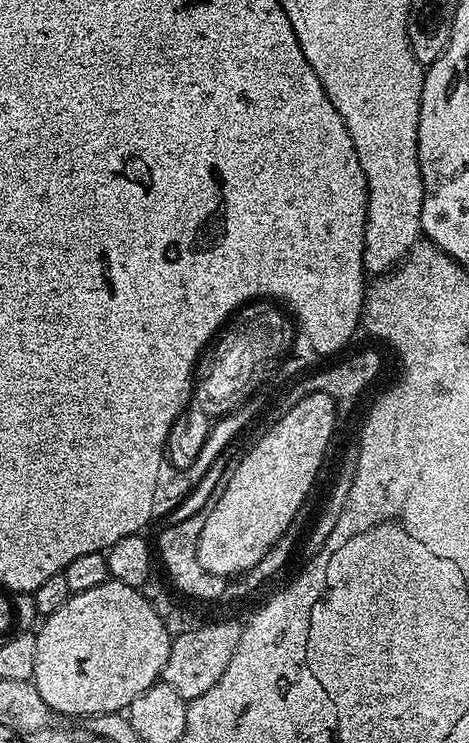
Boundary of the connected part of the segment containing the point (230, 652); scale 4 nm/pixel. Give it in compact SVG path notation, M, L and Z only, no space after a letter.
M220 620L217 624L204 622L200 628L187 631L175 637L170 646L170 658L166 658L166 666L162 673L163 683L174 686L178 694L186 701L198 698L222 678L222 670L234 658L234 650L240 641L242 628L232 620Z

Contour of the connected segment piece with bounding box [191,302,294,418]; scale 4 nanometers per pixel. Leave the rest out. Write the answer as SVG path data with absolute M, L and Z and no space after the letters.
M264 302L249 303L239 309L238 316L244 320L264 320L264 324L244 324L241 328L232 329L229 327L200 353L191 395L196 412L207 418L227 416L240 405L247 405L249 397L261 387L259 384L264 384L271 378L272 371L291 350L292 328L294 332L293 321L287 315L284 317L279 310L281 311L279 307L269 306Z

